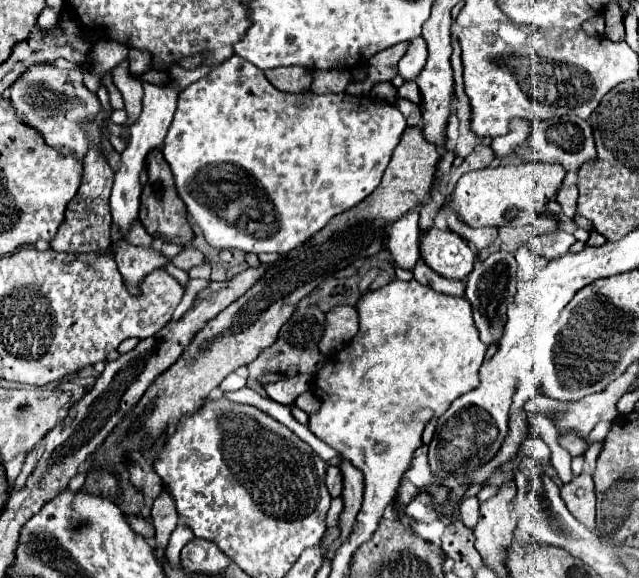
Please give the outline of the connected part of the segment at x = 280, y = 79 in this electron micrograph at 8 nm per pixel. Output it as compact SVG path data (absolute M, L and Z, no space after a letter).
M277 67L267 71L267 79L279 89L279 91L289 91L289 93L301 93L309 91L309 85L313 81L309 69L301 67Z

